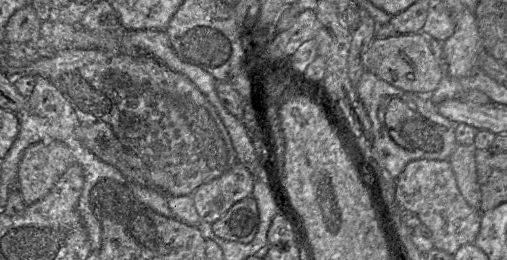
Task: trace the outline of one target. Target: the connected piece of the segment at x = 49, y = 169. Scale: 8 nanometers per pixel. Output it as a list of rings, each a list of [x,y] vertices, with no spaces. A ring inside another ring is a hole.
[[[62,142],[30,145],[22,156],[17,179],[25,205],[30,206],[45,197],[74,163],[70,148]]]

